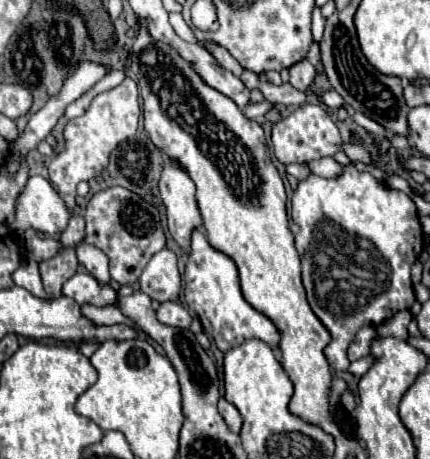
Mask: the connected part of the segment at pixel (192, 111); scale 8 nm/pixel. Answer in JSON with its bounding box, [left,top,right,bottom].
[131,19,341,435]

